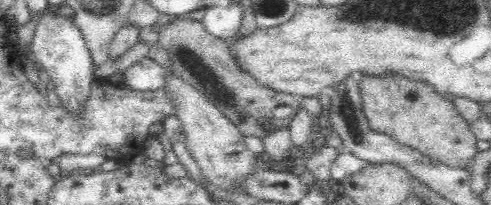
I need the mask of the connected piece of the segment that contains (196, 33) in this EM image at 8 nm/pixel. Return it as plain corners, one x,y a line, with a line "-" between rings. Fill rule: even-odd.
180,16
162,25
157,41
169,54
173,70
204,93
244,136
264,138
280,127
289,125
300,109
297,96
276,92
245,72
232,54
230,42
208,34
200,21

